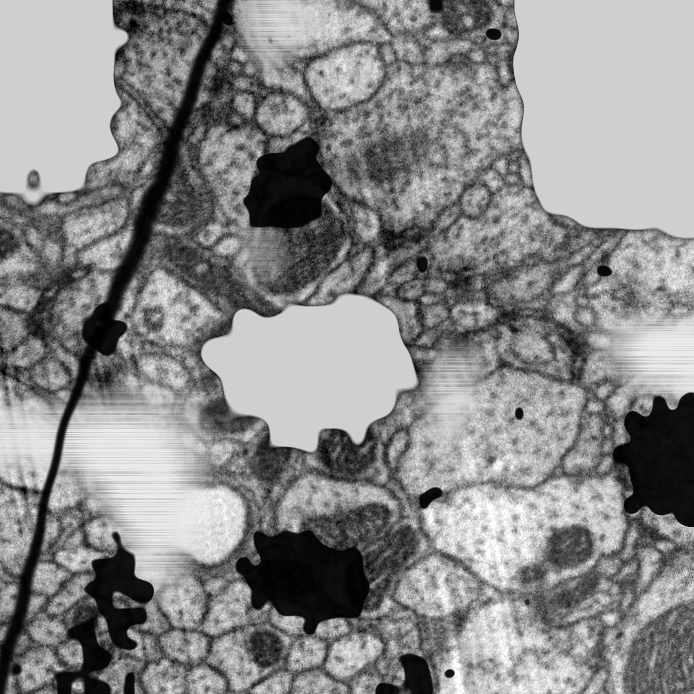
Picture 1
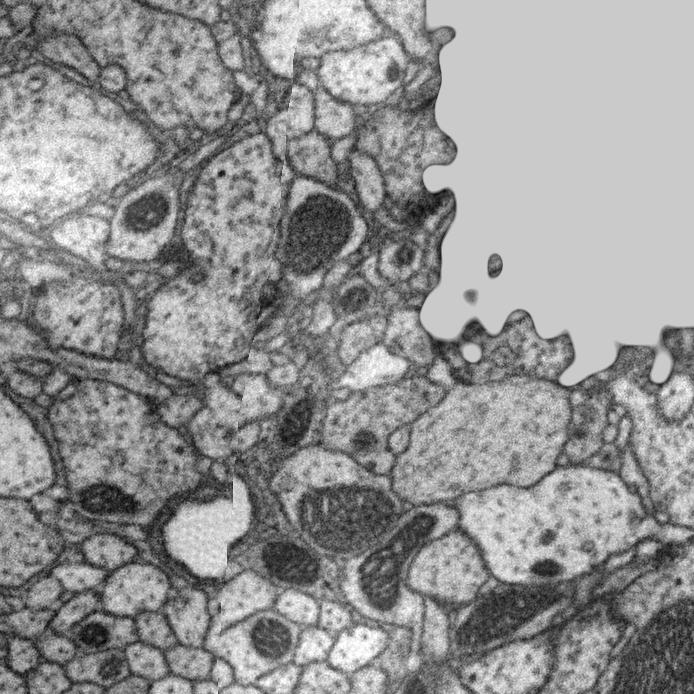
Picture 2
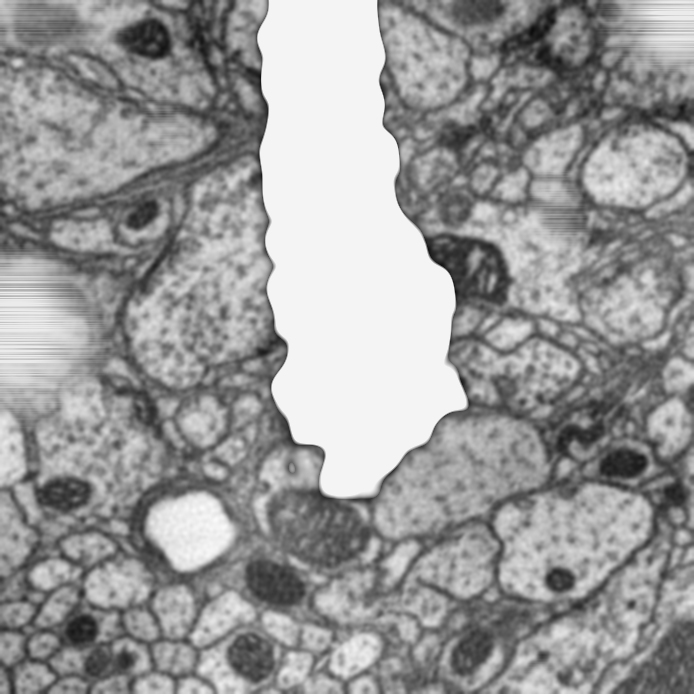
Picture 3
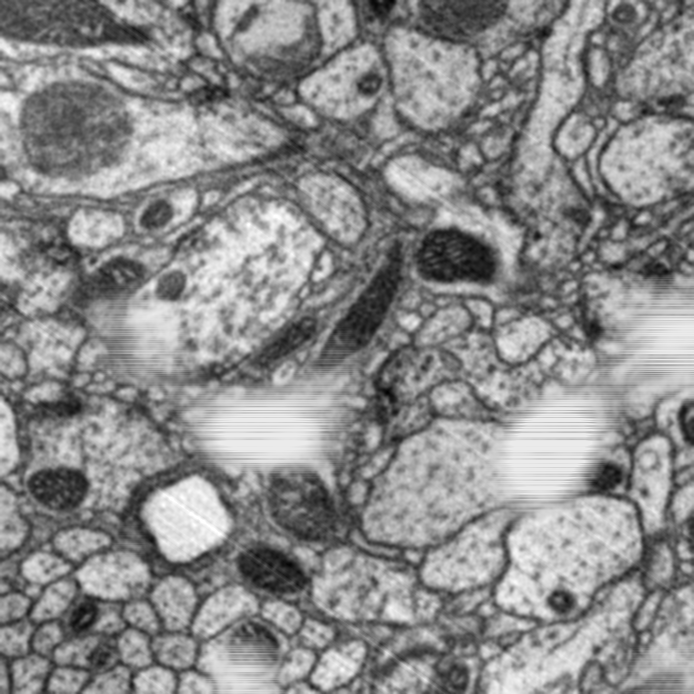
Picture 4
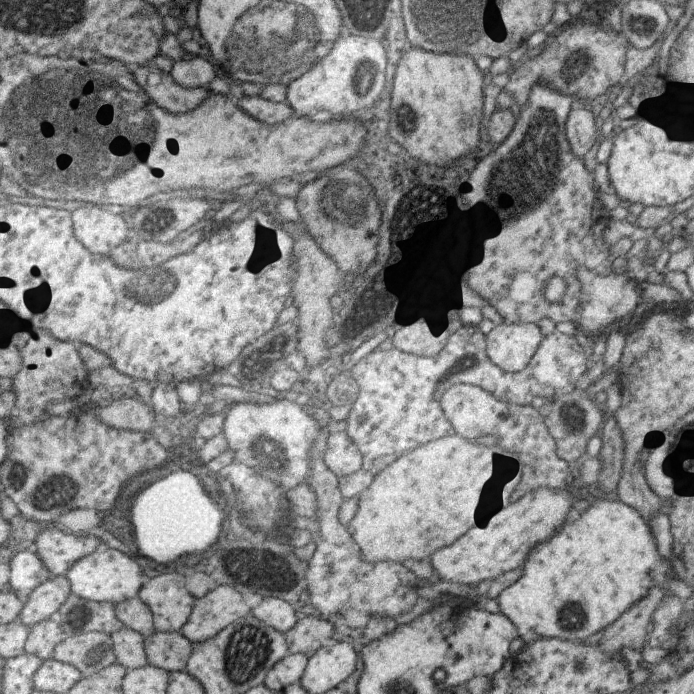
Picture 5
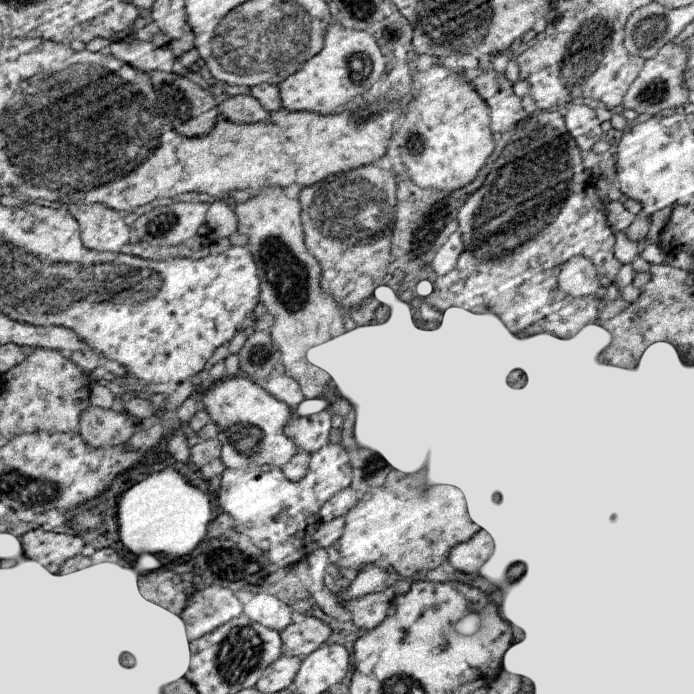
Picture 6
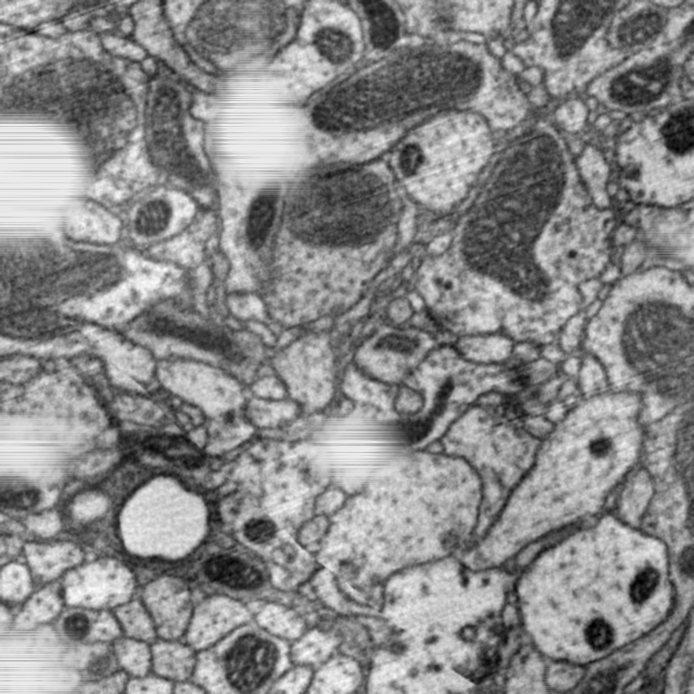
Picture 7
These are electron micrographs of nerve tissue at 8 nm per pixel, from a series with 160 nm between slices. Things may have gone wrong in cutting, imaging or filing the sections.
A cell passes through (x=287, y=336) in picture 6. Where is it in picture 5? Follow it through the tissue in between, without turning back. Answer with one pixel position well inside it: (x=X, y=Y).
(x=318, y=278)

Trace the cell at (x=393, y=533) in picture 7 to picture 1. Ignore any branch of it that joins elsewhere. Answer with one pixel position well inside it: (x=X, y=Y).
(x=510, y=429)

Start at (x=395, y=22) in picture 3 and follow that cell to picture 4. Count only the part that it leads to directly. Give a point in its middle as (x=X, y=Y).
(x=434, y=81)

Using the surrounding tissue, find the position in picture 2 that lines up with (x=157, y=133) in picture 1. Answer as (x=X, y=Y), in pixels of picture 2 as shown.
(x=136, y=140)

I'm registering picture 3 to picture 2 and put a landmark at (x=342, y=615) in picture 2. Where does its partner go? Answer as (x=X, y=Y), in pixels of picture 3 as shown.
(x=333, y=636)

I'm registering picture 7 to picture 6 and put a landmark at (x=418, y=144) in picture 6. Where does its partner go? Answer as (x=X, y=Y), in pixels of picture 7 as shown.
(x=406, y=135)

